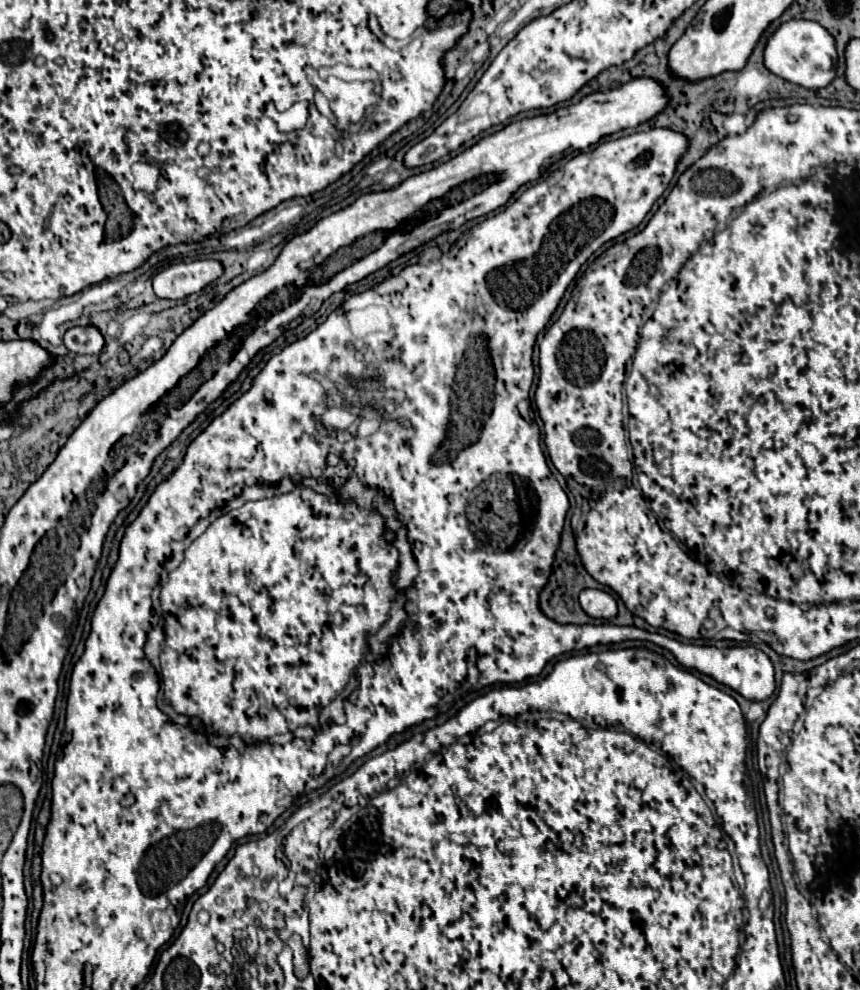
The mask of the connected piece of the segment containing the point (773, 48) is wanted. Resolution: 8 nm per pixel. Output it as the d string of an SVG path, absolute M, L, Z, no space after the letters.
M788 20L778 26L778 30L772 32L772 36L766 42L764 48L764 66L794 84L800 84L804 88L824 88L828 86L836 72L834 72L834 60L838 58L834 38L832 34L822 28L818 22L812 20Z

